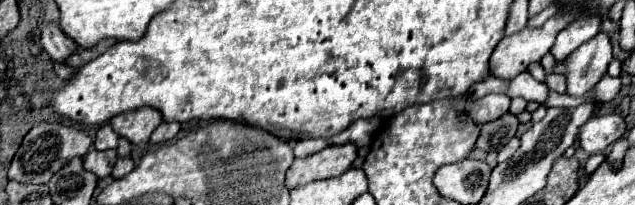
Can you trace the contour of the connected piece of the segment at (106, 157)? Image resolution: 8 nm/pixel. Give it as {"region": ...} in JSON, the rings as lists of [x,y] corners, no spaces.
{"region":[[[91,150],[85,158],[83,158],[83,164],[85,164],[85,170],[97,174],[99,178],[105,178],[111,174],[113,166],[117,162],[117,152],[115,150]]]}

